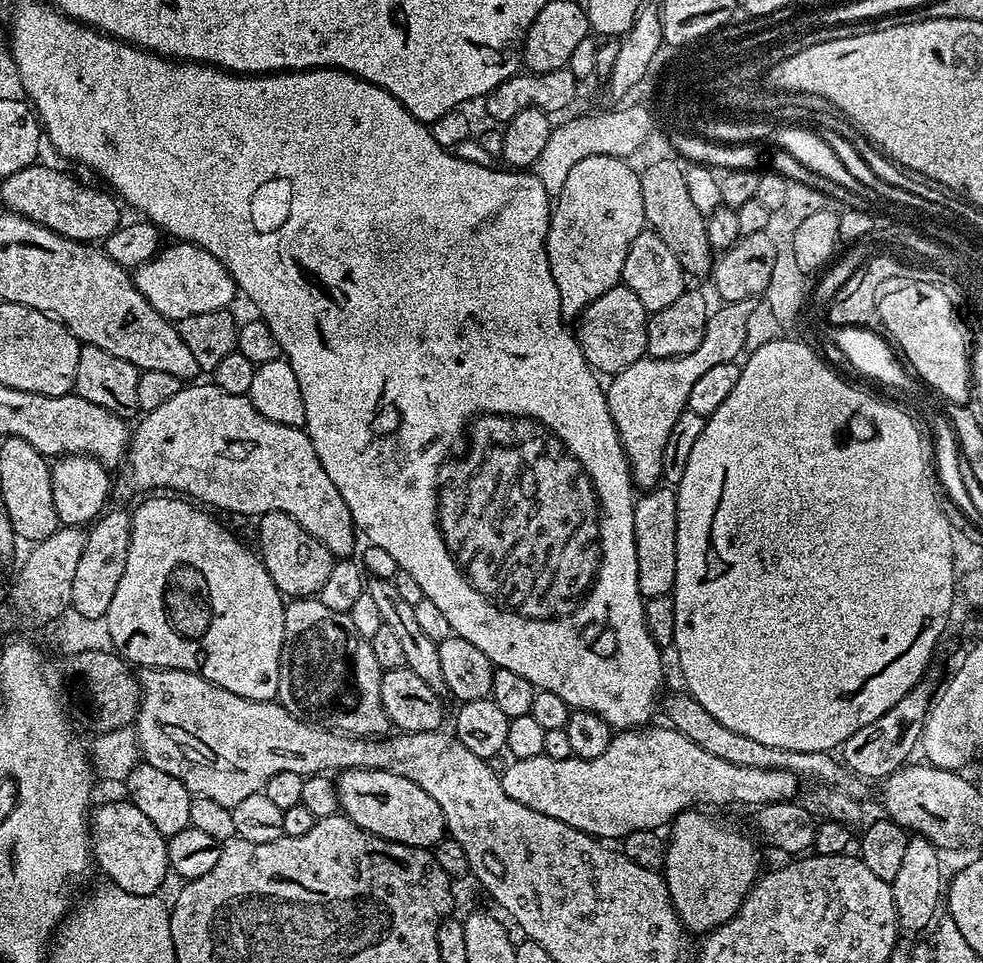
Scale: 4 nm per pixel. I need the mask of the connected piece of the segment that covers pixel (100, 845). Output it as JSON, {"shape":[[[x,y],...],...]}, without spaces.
{"shape":[[[127,798],[99,804],[95,805],[90,816],[90,839],[95,867],[100,867],[108,875],[105,877],[126,890],[126,894],[157,895],[164,879],[170,876],[166,837]]]}

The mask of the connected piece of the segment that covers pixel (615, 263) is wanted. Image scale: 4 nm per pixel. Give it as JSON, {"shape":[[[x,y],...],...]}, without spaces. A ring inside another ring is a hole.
{"shape":[[[618,156],[582,158],[573,166],[570,174],[566,174],[566,182],[555,197],[552,218],[548,222],[548,261],[550,274],[554,274],[554,286],[558,286],[560,312],[565,318],[579,317],[584,308],[594,302],[594,298],[602,298],[606,290],[621,283],[626,254],[634,238],[645,231],[640,172],[628,164],[627,159]]]}

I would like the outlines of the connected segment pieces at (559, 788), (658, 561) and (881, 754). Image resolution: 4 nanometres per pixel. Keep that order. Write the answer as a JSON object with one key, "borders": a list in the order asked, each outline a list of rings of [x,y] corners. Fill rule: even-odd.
{"borders":[[[[642,726],[638,729],[620,730],[615,733],[610,742],[610,746],[606,746],[603,754],[598,754],[598,758],[590,758],[589,760],[555,760],[549,756],[543,755],[538,758],[522,758],[521,760],[512,760],[505,766],[504,772],[499,773],[500,785],[502,790],[510,798],[514,798],[518,802],[522,802],[522,806],[530,806],[530,810],[538,810],[538,814],[546,814],[550,818],[558,818],[558,822],[566,822],[566,826],[574,826],[578,831],[585,832],[588,836],[594,836],[604,842],[616,842],[621,838],[634,834],[638,830],[660,830],[671,825],[676,819],[677,814],[695,809],[697,806],[712,806],[708,804],[756,804],[755,806],[763,806],[765,804],[773,804],[774,802],[782,802],[783,800],[791,800],[797,795],[796,780],[797,773],[786,770],[770,770],[763,768],[762,770],[754,770],[752,766],[734,766],[734,762],[725,762],[723,758],[717,758],[715,754],[706,754],[706,750],[702,750],[702,746],[698,746],[694,742],[690,742],[690,738],[686,738],[677,728],[671,726],[663,726],[664,728],[652,728],[653,726]]],[[[671,487],[647,489],[634,503],[634,550],[638,564],[638,590],[645,598],[658,598],[671,593],[674,570],[678,566],[676,553],[676,494]]],[[[923,680],[910,689],[898,700],[881,718],[875,720],[870,726],[864,726],[847,739],[840,747],[840,758],[844,766],[864,780],[878,778],[887,779],[890,773],[904,766],[911,757],[912,750],[919,745],[921,730],[924,728],[928,709],[934,698],[936,688]]]]}

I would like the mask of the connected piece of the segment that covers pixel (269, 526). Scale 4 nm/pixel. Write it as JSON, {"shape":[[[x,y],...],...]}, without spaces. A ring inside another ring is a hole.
{"shape":[[[267,512],[265,516],[259,517],[256,528],[256,540],[260,543],[258,555],[260,561],[266,566],[274,586],[280,593],[288,598],[312,598],[321,590],[330,578],[330,570],[334,563],[334,557],[318,538],[306,534],[290,514],[281,512]]]}

